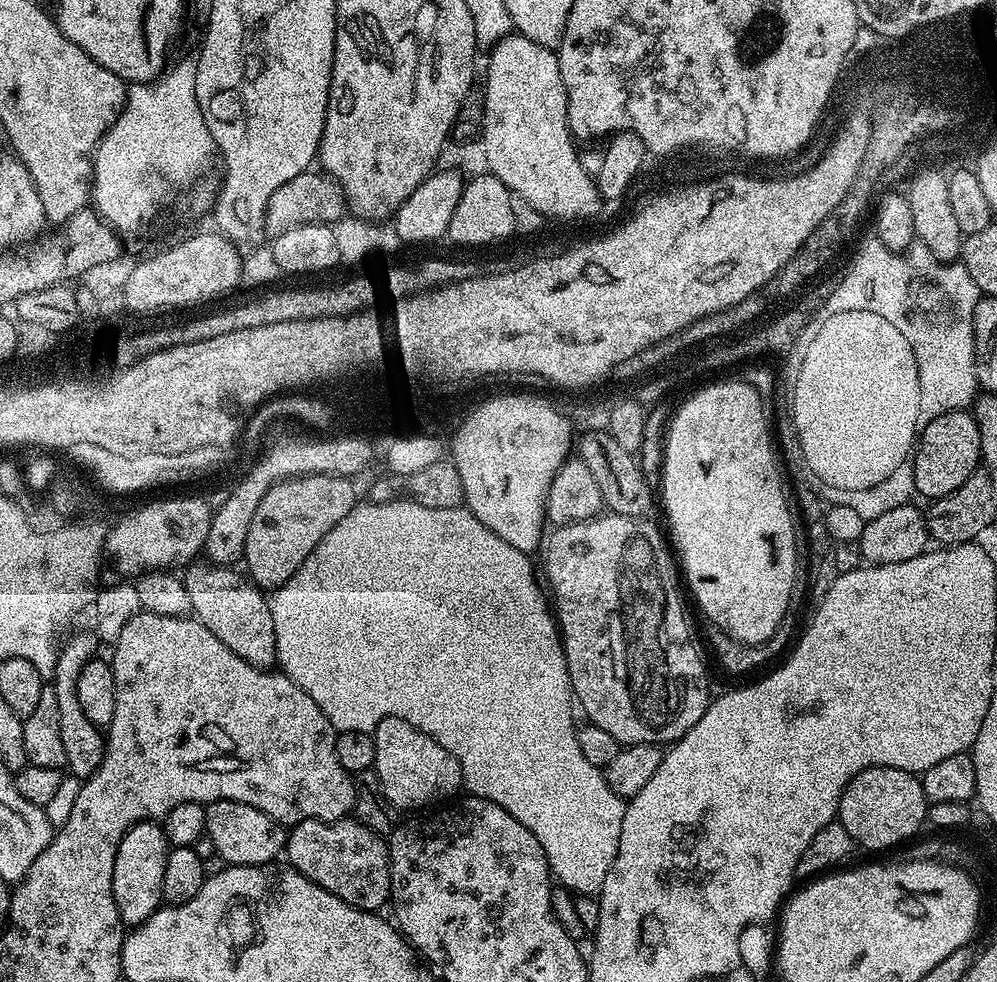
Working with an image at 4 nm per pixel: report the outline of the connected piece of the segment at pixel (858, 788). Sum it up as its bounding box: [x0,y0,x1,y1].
[838,768,929,848]

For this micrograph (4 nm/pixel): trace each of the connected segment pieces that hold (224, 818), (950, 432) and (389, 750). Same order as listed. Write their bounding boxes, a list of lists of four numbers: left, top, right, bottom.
[[204,800,286,866],[912,410,981,501],[374,716,464,810]]

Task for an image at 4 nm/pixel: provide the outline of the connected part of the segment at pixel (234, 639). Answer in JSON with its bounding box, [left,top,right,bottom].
[182,562,276,669]

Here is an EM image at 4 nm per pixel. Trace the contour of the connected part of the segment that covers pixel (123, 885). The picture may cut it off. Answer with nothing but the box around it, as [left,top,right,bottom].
[114,820,170,926]

